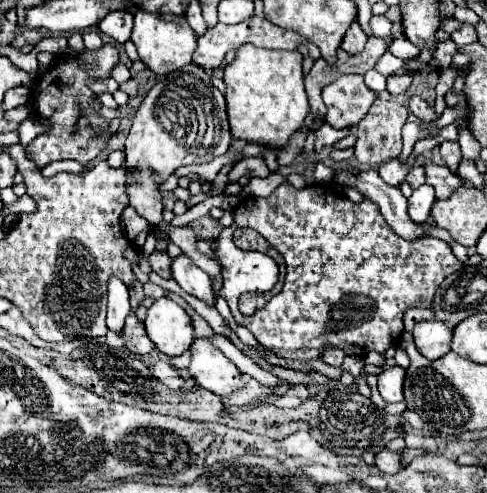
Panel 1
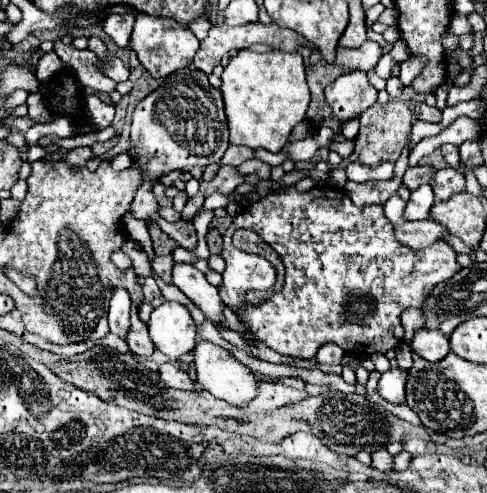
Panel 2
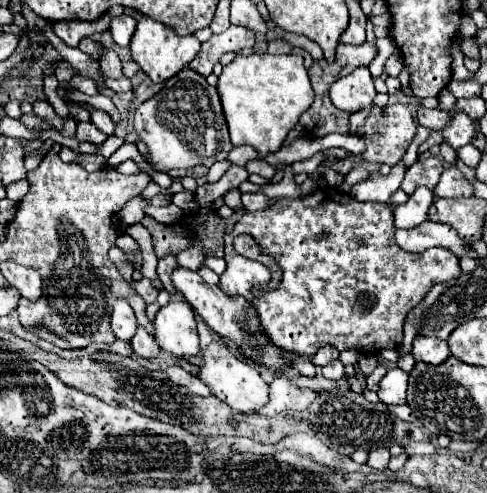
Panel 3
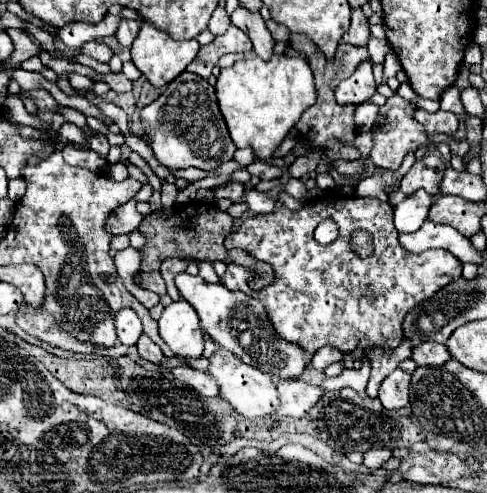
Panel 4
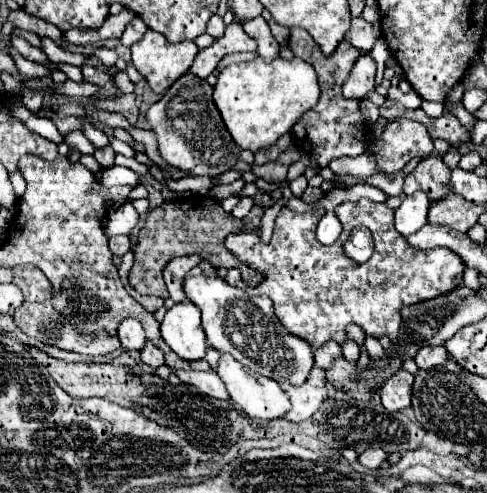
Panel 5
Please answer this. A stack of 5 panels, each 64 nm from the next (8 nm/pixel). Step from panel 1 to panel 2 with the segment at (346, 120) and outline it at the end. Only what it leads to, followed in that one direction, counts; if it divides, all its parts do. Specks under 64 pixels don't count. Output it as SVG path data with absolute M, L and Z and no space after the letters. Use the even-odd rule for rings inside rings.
M362 70L342 74L326 88L326 100L340 122L360 116L376 102L376 94L378 90L368 82L366 72Z

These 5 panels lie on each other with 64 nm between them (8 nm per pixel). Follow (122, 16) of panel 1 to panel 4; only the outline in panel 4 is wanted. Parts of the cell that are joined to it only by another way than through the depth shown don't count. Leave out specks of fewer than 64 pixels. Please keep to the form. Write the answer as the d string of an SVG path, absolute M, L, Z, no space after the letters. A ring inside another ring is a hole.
M122 20L122 22L120 22L120 28L118 28L118 32L116 32L118 42L120 42L122 46L126 46L126 48L132 46L132 42L134 42L134 38L138 36L140 28L142 28L142 20Z

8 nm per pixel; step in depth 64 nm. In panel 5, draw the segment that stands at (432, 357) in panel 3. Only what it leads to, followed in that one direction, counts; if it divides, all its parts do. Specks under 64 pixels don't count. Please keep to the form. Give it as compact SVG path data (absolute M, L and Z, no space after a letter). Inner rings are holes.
M424 346L416 354L414 360L420 366L420 370L430 370L430 368L446 364L448 362L448 352L446 352L444 346Z

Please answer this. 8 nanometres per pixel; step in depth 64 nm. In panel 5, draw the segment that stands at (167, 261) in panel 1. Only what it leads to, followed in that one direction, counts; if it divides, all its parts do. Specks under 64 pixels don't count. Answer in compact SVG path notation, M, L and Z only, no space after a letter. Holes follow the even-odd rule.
M190 254L190 256L180 256L180 258L174 258L166 268L164 268L164 280L166 280L166 286L168 286L168 292L170 292L170 298L176 300L176 302L182 302L186 300L186 294L184 294L184 278L190 274L192 268L196 268L198 264L202 262L200 256L196 254Z

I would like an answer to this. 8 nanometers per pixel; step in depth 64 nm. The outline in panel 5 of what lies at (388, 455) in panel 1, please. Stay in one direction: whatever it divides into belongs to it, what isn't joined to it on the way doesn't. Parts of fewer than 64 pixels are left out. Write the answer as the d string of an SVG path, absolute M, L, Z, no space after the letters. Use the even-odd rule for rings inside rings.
M364 450L362 454L358 454L358 462L370 470L380 468L380 464L388 458L388 454L380 452L380 450Z

